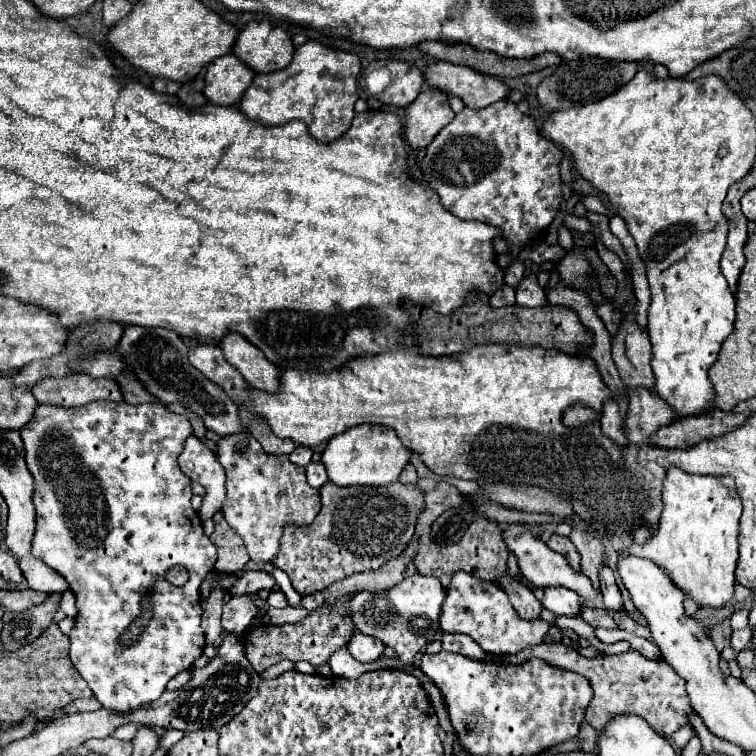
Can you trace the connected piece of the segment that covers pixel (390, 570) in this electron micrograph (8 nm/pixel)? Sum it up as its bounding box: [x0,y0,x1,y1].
[321,552,407,600]

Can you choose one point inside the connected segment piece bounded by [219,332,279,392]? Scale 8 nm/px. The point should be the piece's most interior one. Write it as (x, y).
(260, 374)

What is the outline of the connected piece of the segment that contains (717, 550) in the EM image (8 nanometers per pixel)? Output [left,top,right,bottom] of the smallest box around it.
[629,466,741,610]

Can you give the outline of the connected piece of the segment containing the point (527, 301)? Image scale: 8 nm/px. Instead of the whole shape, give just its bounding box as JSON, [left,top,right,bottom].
[517,276,547,306]

